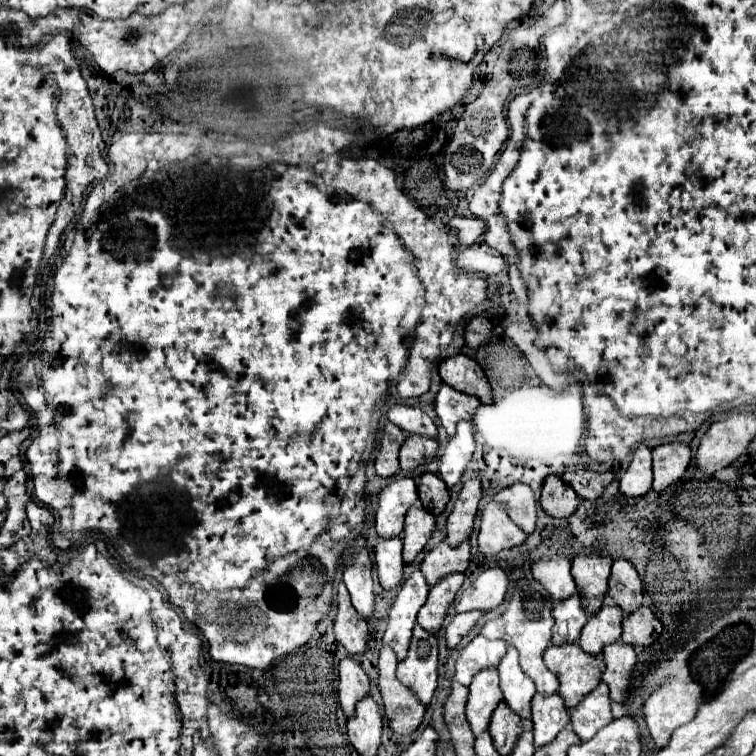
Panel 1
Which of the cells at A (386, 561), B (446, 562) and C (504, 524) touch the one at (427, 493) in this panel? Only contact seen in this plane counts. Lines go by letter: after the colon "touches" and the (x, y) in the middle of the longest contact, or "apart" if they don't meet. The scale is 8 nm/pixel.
A: apart
B: apart
C: apart

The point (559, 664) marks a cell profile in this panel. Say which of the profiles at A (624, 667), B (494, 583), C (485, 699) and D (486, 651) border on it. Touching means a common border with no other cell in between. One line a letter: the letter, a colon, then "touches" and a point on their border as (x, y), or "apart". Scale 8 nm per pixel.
A: touches (604, 667)
B: apart
C: apart
D: apart

